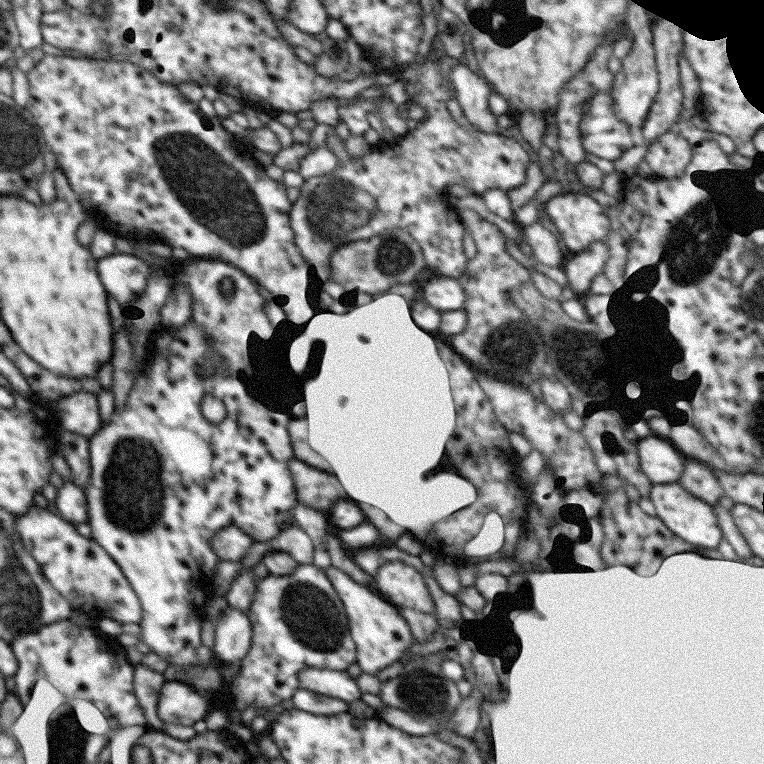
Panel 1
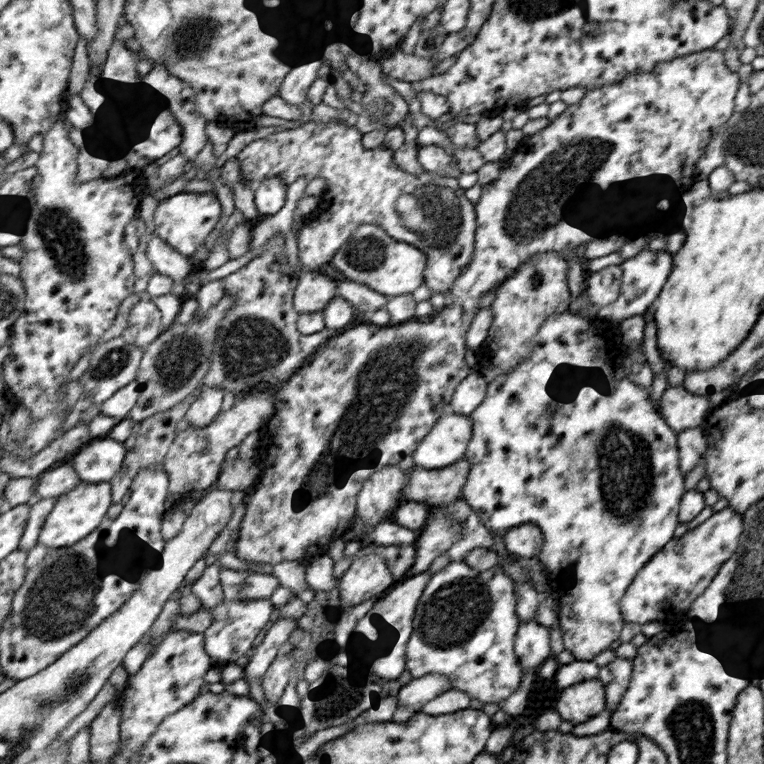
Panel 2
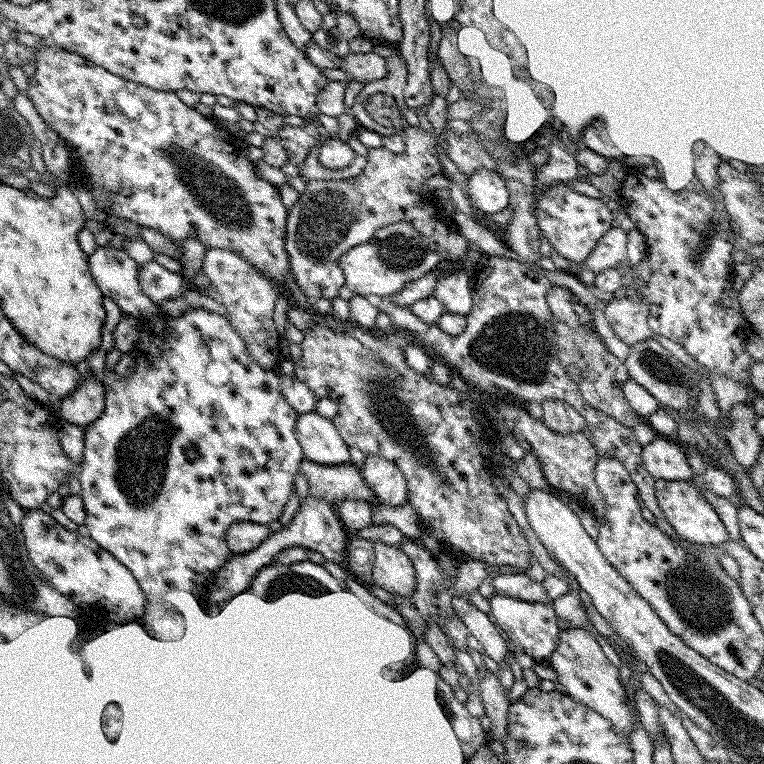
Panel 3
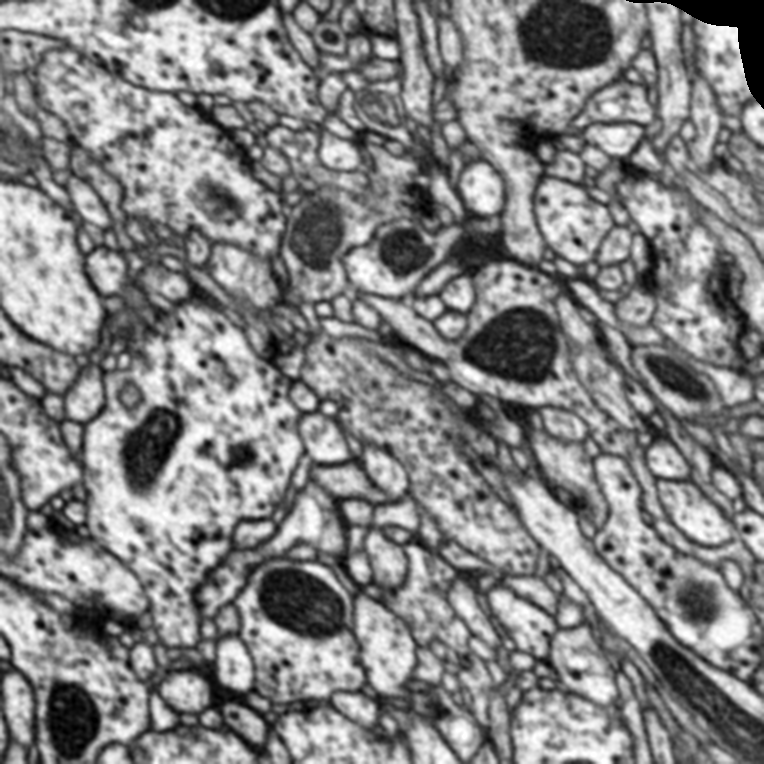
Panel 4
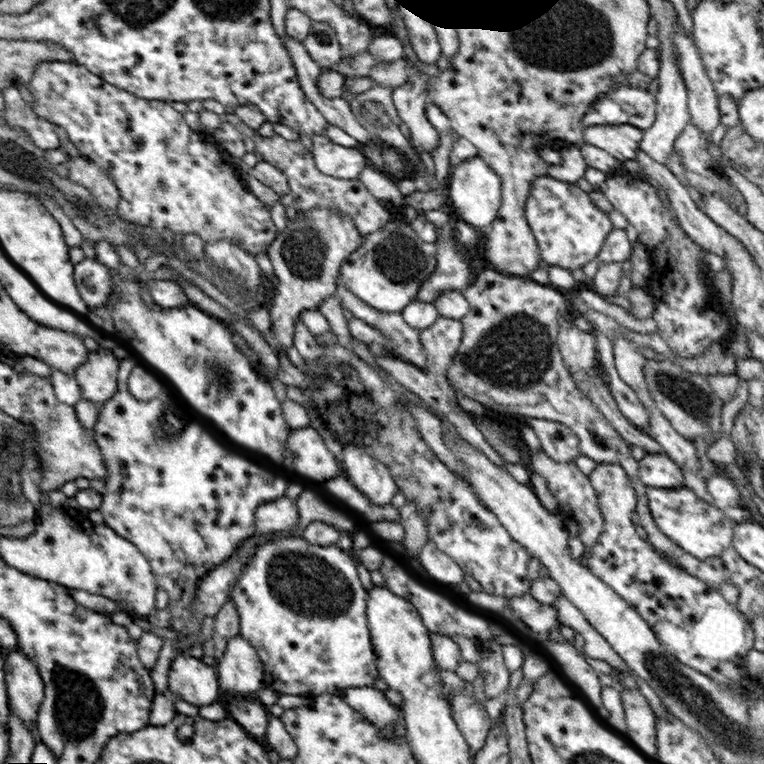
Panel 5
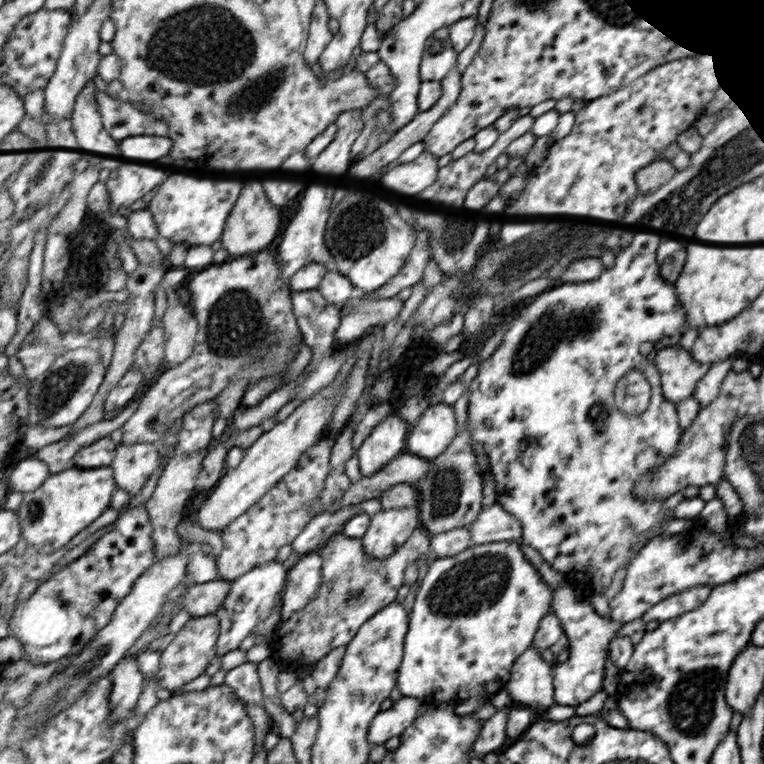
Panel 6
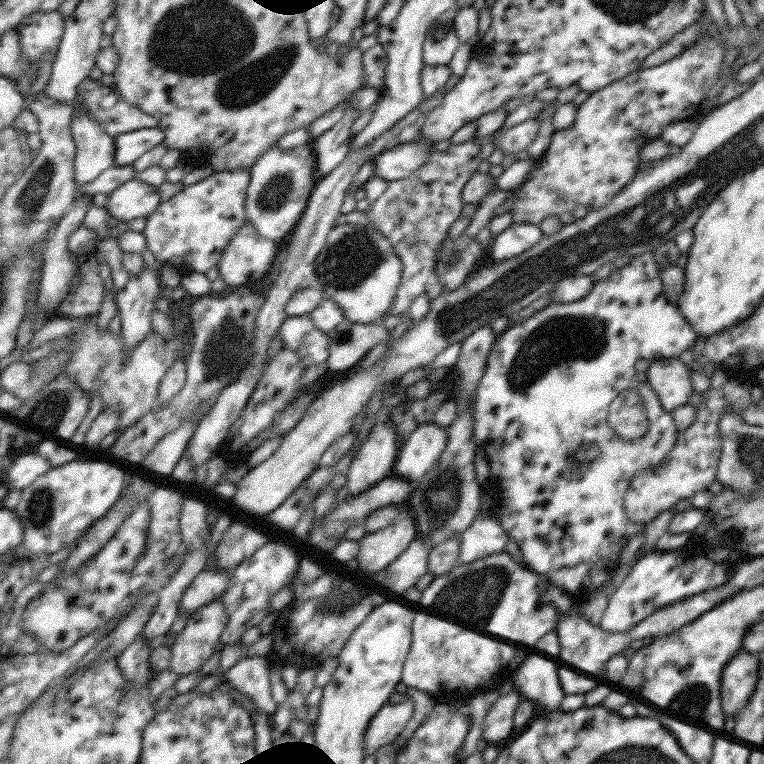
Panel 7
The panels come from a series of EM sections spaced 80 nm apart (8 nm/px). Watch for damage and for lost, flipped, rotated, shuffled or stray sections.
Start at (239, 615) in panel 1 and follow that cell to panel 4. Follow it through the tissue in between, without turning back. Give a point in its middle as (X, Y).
(234, 668)

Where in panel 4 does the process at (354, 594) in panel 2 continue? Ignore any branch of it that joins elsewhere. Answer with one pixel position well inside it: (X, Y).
(389, 561)

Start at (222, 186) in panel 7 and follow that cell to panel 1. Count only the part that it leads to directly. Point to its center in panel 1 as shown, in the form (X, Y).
(581, 220)

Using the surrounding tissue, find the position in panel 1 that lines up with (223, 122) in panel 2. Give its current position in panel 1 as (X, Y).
(540, 122)

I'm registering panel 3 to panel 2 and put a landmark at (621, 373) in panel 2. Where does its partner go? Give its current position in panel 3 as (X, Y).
(142, 373)

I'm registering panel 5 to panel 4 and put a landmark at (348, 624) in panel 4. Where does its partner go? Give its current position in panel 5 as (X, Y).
(359, 611)

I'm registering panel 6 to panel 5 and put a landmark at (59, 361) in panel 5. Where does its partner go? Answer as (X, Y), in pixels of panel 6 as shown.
(716, 361)

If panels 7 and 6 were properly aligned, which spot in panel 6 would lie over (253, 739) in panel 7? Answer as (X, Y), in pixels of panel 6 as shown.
(250, 743)

